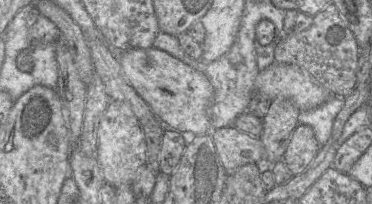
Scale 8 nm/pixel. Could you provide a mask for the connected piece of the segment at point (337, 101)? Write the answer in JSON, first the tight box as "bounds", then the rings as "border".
{"bounds":[299,95,345,147],"border":[[[331,95],[320,106],[301,111],[299,114],[299,124],[312,127],[321,147],[329,140],[332,134],[335,118],[343,108],[345,98],[345,96]]]}

